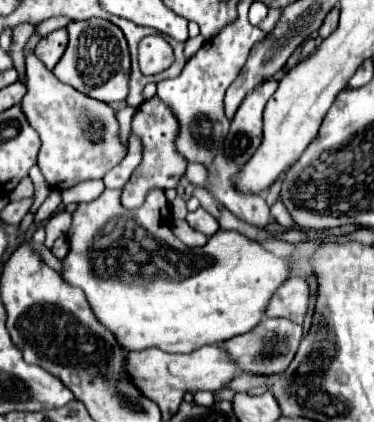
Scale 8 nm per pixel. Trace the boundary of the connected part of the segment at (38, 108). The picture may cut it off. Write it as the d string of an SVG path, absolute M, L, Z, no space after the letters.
M36 55L26 57L26 77L28 93L20 101L20 109L42 139L38 167L52 189L68 189L84 179L102 179L106 171L122 161L126 149L118 141L118 121L112 107L60 83Z

